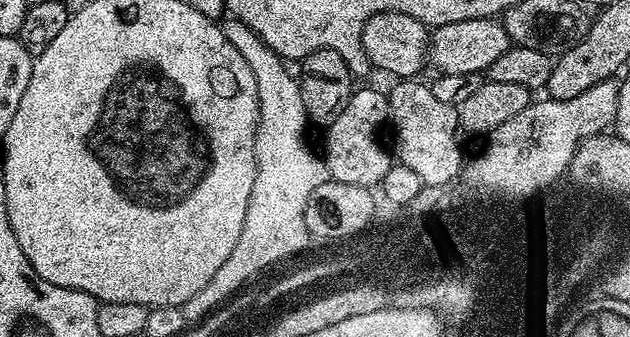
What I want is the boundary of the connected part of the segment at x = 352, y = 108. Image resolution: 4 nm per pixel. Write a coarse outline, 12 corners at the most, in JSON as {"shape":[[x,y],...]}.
{"shape":[[360,88],[326,129],[331,180],[369,187],[394,163],[383,92]]}

